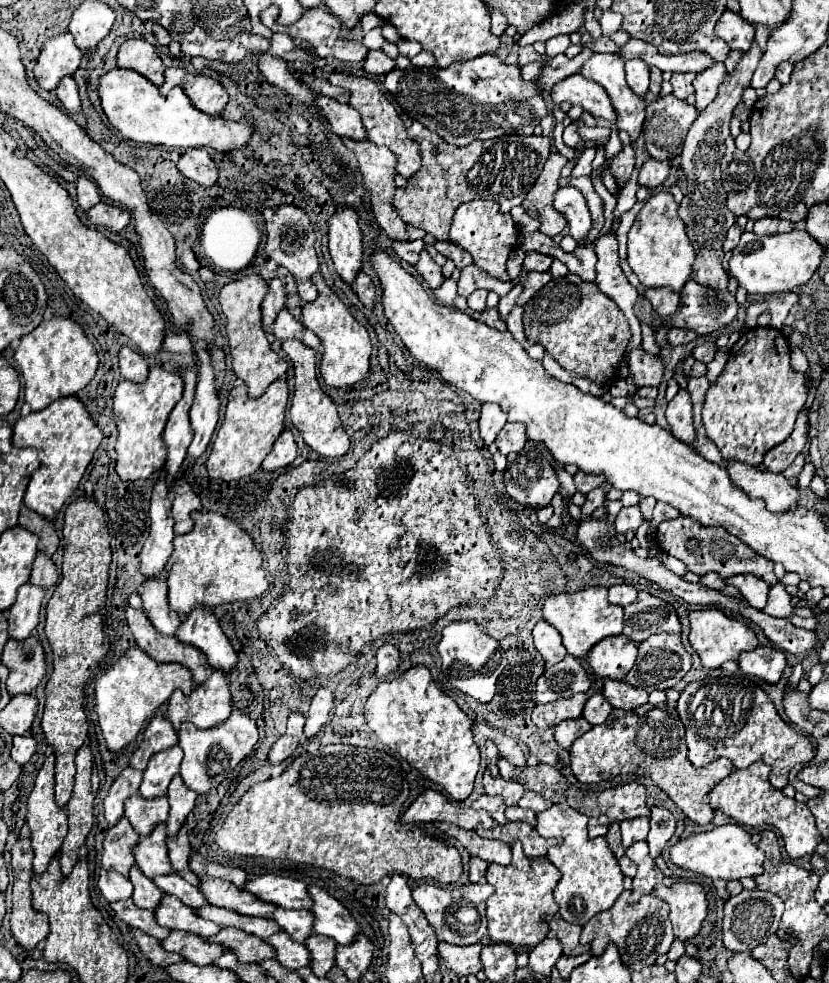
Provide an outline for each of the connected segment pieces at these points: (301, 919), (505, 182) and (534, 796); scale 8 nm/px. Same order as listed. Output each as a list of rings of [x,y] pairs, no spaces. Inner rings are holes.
[[[276,907],[274,915],[270,915],[270,919],[274,919],[278,923],[278,927],[282,931],[286,931],[294,941],[304,943],[304,939],[308,935],[312,935],[312,923],[314,923],[314,915],[306,909],[282,909]]]
[[[414,121],[408,127],[408,137],[420,145],[422,165],[408,179],[406,187],[396,187],[394,209],[402,221],[424,229],[436,239],[448,239],[452,217],[462,203],[492,199],[500,203],[502,213],[510,213],[514,205],[524,201],[550,155],[550,139],[544,135],[502,135],[464,147],[450,147],[436,133],[430,133],[422,123]]]
[[[526,791],[524,795],[522,795],[522,799],[518,801],[518,807],[522,807],[522,809],[532,809],[534,813],[540,813],[540,811],[546,811],[546,809],[550,809],[550,801],[546,801],[544,797],[540,797],[538,793],[532,793],[532,791]]]

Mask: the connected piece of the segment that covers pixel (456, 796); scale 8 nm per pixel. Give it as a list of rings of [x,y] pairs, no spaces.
[[[424,665],[412,667],[398,679],[382,681],[368,697],[364,715],[378,741],[398,751],[426,779],[442,785],[454,801],[464,801],[472,793],[480,765],[480,751],[472,739],[474,721],[436,687]]]

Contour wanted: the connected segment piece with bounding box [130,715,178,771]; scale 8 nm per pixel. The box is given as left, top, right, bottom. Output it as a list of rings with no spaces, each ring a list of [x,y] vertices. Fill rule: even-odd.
[[[156,715],[150,719],[150,723],[144,729],[144,739],[138,745],[138,749],[132,753],[130,757],[130,765],[134,769],[144,771],[148,759],[158,753],[164,751],[166,747],[172,747],[178,743],[178,735],[172,727],[172,723],[164,717],[164,715]]]

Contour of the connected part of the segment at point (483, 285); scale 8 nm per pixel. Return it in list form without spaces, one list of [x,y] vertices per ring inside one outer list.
[[[470,265],[462,271],[460,279],[458,279],[458,295],[468,297],[472,295],[476,289],[486,289],[496,292],[499,297],[503,297],[513,288],[511,281],[503,282],[493,277],[486,277],[482,269],[478,269],[476,265]]]

